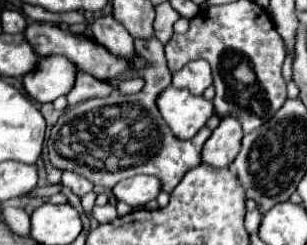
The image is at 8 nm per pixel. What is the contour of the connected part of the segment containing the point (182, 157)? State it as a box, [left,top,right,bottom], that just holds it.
[49,35,211,193]

